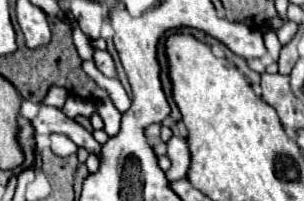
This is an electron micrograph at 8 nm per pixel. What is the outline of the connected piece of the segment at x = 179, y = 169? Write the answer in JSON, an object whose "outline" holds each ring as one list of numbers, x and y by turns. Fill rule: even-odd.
{"outline":[[172,137,168,141,168,157,172,161,172,167,166,171,166,177,170,181,178,181,178,179,186,179,188,177,188,169,190,169,190,151,186,141]]}

